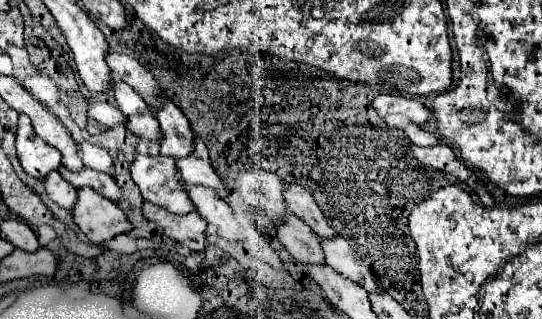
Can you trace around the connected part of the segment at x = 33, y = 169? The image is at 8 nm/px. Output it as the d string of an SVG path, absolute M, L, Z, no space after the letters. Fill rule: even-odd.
M23 114L19 116L17 128L17 158L23 170L37 180L43 180L49 172L61 166L61 152L37 138L31 128L31 120Z

